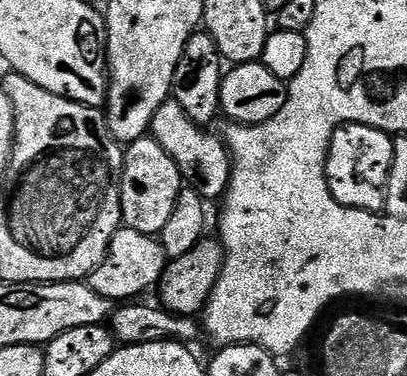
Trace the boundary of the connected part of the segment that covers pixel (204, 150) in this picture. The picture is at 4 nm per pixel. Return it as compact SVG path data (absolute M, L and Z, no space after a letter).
M174 98L166 100L161 110L157 110L150 131L161 150L165 150L165 154L169 154L169 158L177 162L184 181L196 188L208 202L226 196L227 189L231 187L231 151L220 137L218 140L211 132L213 131L193 122Z

